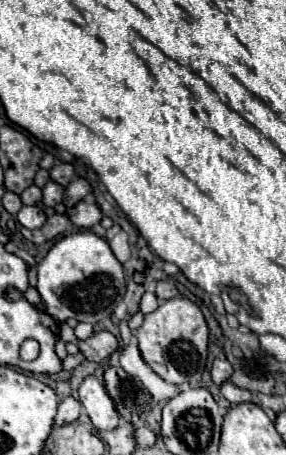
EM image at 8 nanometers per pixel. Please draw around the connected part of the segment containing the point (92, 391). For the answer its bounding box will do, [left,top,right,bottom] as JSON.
[79,376,121,430]

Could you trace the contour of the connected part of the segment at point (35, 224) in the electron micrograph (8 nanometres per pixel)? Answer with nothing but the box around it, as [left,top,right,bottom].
[17,206,47,230]

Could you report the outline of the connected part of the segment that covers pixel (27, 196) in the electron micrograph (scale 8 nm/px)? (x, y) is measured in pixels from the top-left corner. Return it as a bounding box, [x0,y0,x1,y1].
[21,184,41,204]

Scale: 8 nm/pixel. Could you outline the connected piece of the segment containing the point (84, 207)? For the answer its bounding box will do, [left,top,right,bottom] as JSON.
[67,200,103,228]

